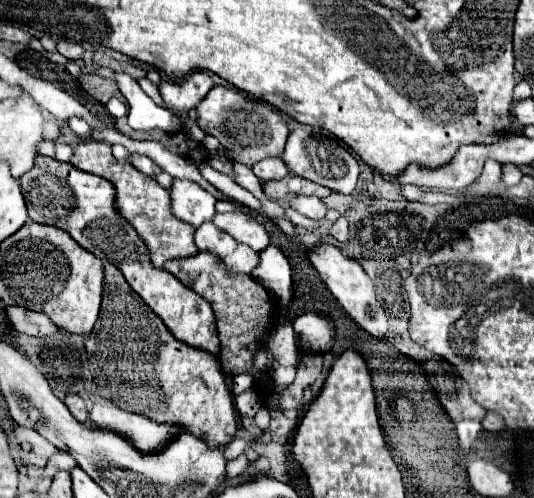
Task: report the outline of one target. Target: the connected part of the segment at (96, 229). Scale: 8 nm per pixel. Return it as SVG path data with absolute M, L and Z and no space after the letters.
M42 155L34 159L34 167L18 181L26 199L28 217L32 221L66 231L80 247L98 255L100 259L114 263L126 277L128 285L156 315L160 315L162 323L178 341L194 349L208 351L214 357L220 355L216 319L210 303L188 291L188 287L180 285L180 281L176 281L166 269L154 269L150 265L146 245L114 207L114 187L110 181L104 181L92 173L84 173L70 163L60 163Z

